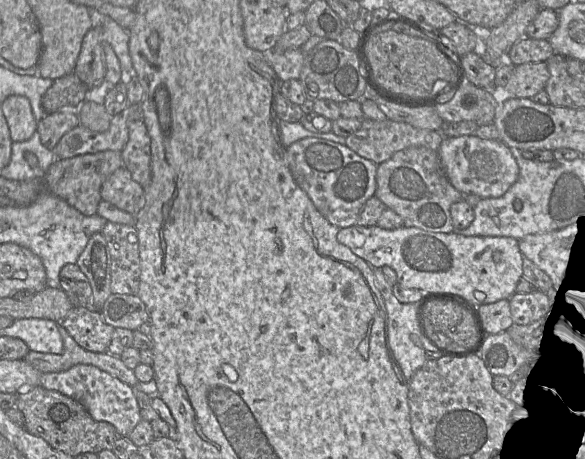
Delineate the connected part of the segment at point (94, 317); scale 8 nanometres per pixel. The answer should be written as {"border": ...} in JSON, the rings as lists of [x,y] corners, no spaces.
{"border":[[[73,306],[61,324],[78,345],[97,353],[107,352],[115,331],[93,307]]]}

